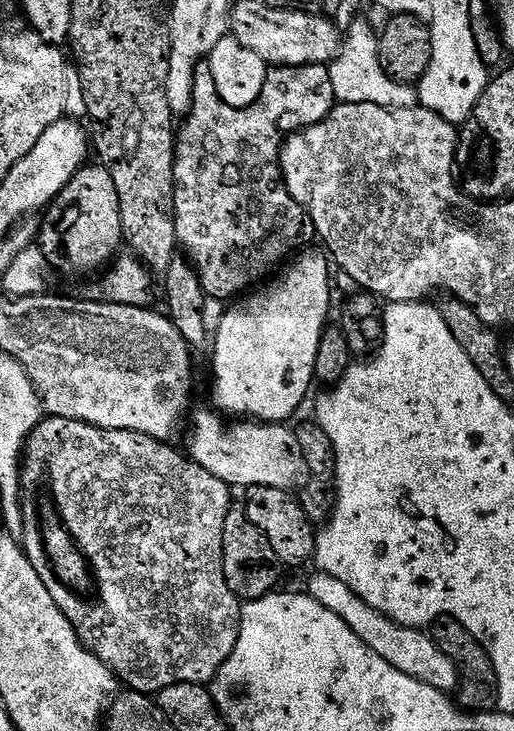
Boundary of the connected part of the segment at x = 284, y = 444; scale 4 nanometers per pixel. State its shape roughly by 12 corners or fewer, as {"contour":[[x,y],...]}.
{"contour":[[192,416],[187,455],[230,486],[295,489],[307,473],[284,422]]}

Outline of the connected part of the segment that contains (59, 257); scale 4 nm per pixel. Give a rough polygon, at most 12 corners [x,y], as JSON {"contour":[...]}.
{"contour":[[101,163],[45,207],[41,259],[80,274],[117,253],[118,192]]}

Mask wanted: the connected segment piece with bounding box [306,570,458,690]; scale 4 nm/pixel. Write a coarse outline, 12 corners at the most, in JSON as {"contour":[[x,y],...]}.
{"contour":[[316,570],[308,595],[394,670],[441,690],[456,663],[424,628],[394,622]]}

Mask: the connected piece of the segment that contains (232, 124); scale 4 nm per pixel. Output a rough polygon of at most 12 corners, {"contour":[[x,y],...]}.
{"contour":[[328,64],[271,65],[245,108],[196,65],[172,221],[205,296],[313,243],[280,175],[337,98]]}

